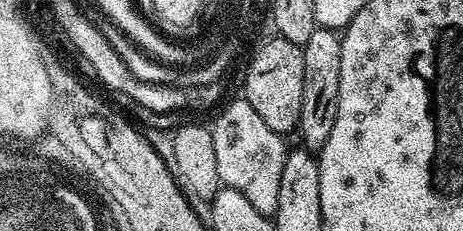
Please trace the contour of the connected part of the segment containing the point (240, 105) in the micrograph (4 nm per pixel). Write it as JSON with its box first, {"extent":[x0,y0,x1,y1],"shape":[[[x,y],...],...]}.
{"extent":[211,100,289,215],"shape":[[[246,100],[229,103],[213,121],[211,135],[220,183],[228,190],[241,192],[262,214],[274,215],[279,207],[277,195],[281,193],[281,168],[285,168],[289,149],[288,143],[283,143],[286,142],[284,135],[273,132],[273,128],[257,116],[253,104]]]}

